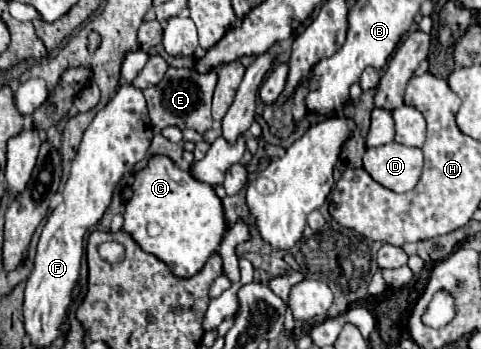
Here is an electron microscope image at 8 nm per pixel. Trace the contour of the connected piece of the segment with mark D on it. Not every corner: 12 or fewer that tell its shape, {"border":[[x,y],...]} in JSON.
{"border":[[400,143],[366,149],[364,169],[390,191],[416,187],[422,151]]}

